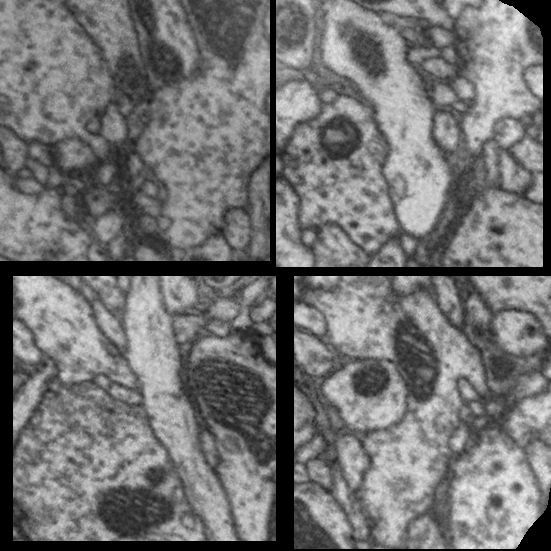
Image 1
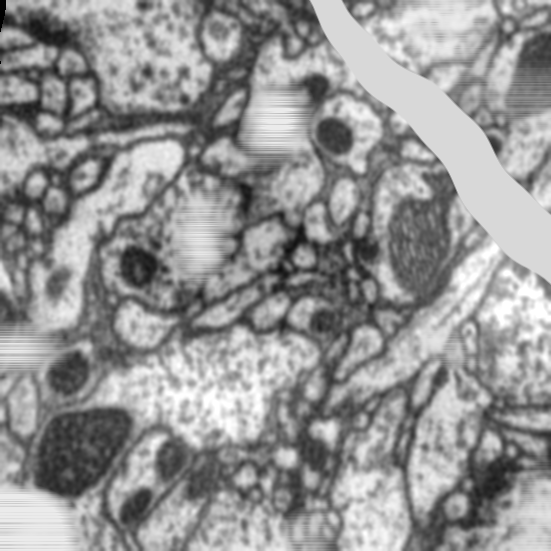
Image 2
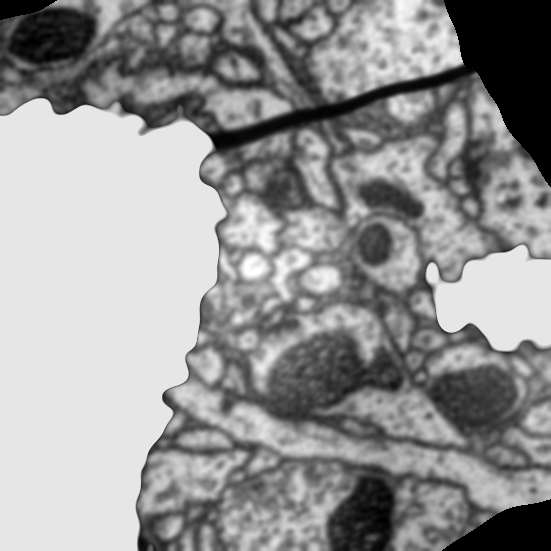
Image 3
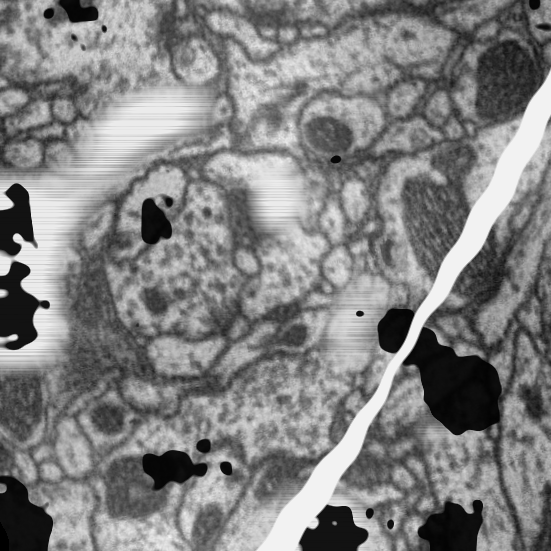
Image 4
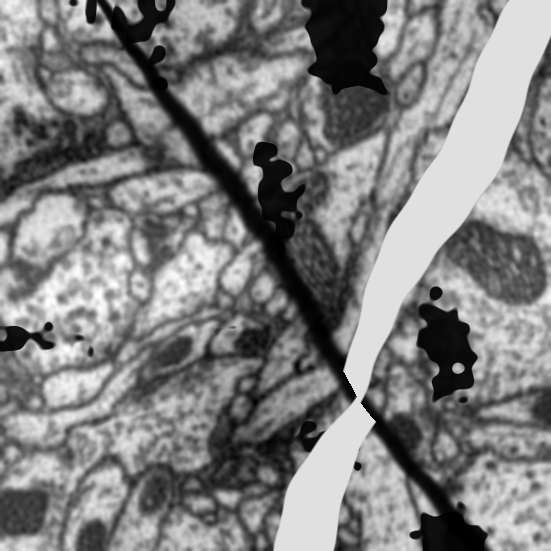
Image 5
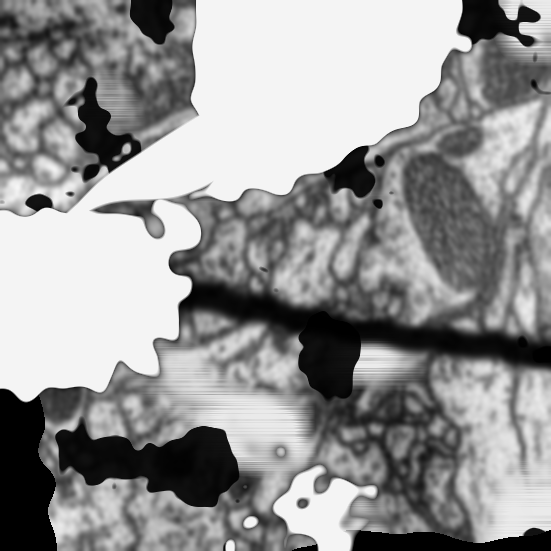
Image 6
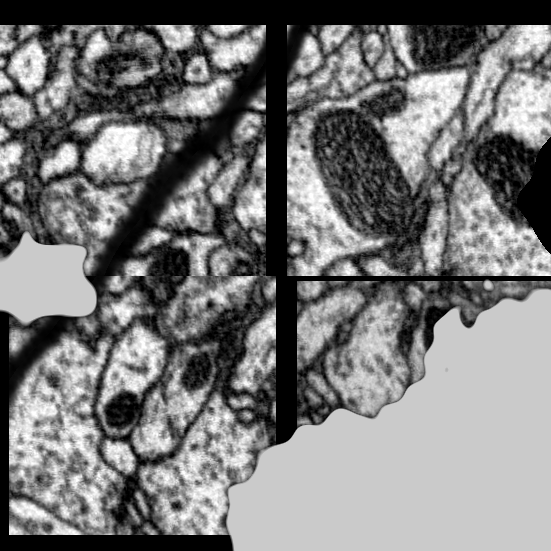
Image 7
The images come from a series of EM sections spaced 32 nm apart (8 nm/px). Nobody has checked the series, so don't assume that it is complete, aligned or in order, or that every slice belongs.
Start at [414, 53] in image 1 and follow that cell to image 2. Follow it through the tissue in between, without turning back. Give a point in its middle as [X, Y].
[37, 249]

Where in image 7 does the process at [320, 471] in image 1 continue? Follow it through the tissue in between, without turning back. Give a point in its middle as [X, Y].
[373, 47]

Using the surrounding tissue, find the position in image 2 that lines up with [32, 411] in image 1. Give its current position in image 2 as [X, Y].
[534, 408]

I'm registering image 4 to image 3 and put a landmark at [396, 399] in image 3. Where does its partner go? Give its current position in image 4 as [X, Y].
[483, 159]

